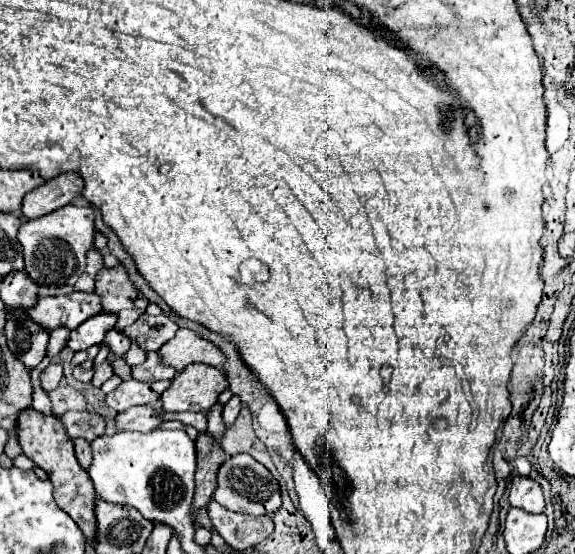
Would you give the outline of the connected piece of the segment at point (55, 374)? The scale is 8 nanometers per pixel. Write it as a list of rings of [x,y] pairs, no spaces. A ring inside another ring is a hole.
[[[58,364],[48,366],[48,368],[42,370],[42,374],[40,374],[40,386],[42,386],[44,392],[50,392],[50,390],[58,388],[60,380],[62,380],[62,366],[58,366]]]

